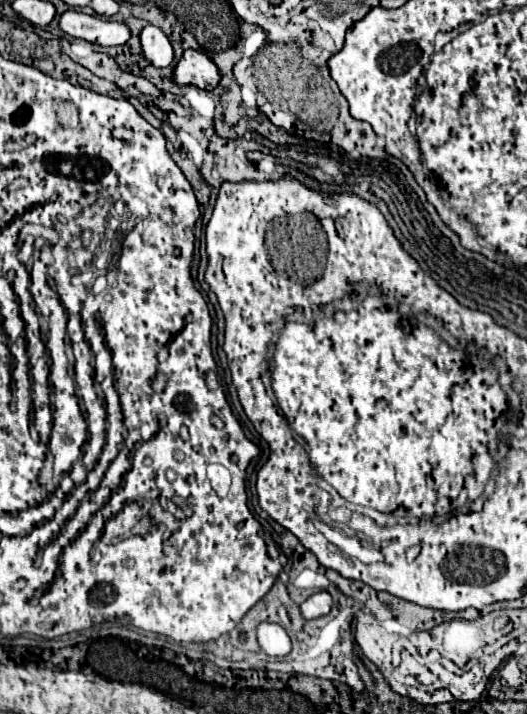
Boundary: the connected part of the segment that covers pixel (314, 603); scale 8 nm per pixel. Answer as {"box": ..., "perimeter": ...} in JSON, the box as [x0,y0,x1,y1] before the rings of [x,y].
{"box":[299,591,331,619],"perimeter":[[[319,591],[319,593],[311,595],[307,601],[303,601],[299,607],[301,607],[301,615],[305,619],[323,617],[331,611],[331,595],[327,591]]]}

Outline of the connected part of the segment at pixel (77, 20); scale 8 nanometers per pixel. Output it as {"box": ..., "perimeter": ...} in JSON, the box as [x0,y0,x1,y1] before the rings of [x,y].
{"box":[59,11,131,47],"perimeter":[[[79,11],[63,13],[59,27],[77,39],[103,45],[103,47],[125,45],[131,37],[131,29],[127,27],[127,23],[109,21],[109,19],[79,13]]]}

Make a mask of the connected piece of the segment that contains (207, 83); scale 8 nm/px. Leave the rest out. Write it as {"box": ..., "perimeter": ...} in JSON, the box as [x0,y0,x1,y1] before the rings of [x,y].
{"box":[173,49,221,89],"perimeter":[[[187,49],[173,71],[173,81],[177,85],[195,85],[199,89],[215,89],[221,81],[221,73],[207,53]]]}

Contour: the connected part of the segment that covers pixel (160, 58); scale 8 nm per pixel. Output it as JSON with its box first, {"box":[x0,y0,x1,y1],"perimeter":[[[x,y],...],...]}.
{"box":[141,25,175,67],"perimeter":[[[147,25],[141,33],[141,45],[143,45],[143,55],[149,59],[155,67],[169,67],[175,51],[169,41],[169,37],[155,25]]]}

